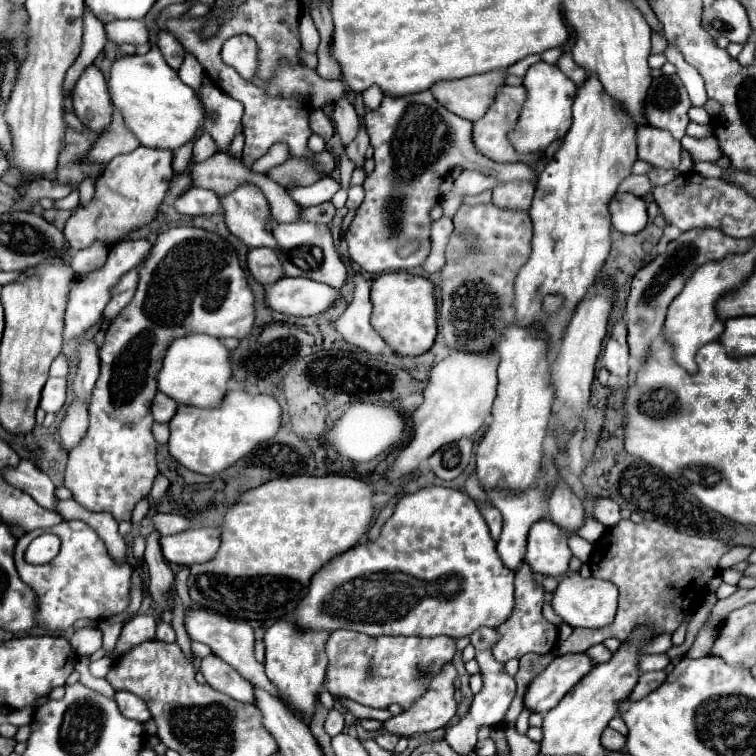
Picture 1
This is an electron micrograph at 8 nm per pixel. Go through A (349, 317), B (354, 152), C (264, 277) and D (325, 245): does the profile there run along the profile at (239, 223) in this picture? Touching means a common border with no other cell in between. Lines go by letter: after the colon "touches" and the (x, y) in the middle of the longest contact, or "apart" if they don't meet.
A: apart
B: apart
C: touches (263, 246)
D: touches (274, 236)

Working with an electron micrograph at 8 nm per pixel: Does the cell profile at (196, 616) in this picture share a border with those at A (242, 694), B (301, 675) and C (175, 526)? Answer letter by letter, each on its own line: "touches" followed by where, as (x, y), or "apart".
A: touches (234, 668)
B: touches (271, 681)
C: apart

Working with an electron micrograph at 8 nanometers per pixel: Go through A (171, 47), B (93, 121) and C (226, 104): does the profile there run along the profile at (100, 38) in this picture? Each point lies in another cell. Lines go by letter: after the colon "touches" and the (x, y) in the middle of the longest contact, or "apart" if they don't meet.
A: apart
B: touches (80, 75)
C: apart

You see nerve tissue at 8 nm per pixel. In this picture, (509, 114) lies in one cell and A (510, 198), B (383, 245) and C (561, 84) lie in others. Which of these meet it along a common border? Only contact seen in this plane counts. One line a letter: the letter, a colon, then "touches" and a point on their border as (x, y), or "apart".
A: apart
B: touches (490, 157)
C: touches (516, 125)

